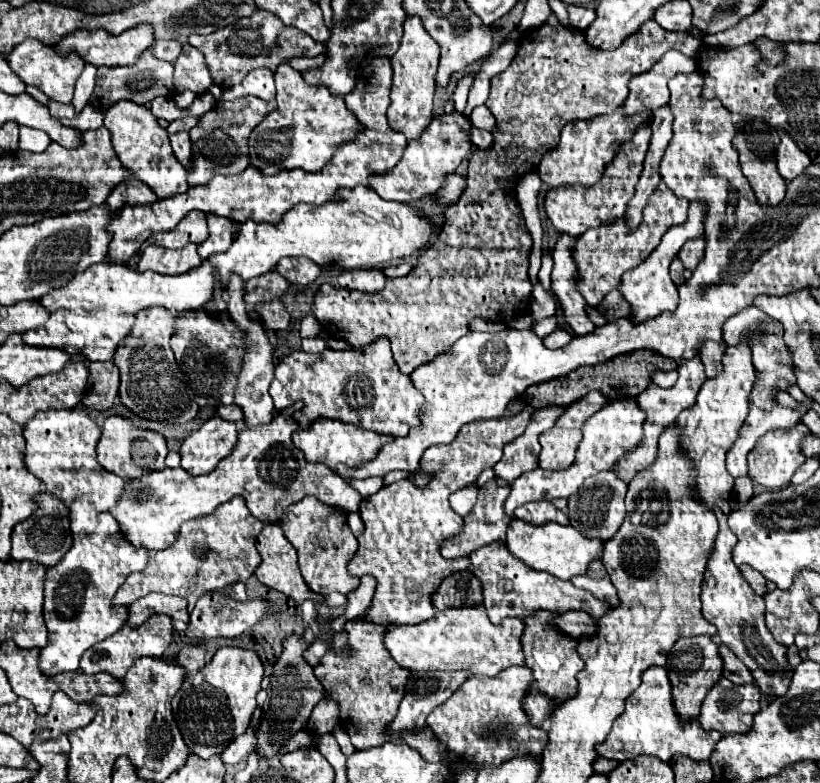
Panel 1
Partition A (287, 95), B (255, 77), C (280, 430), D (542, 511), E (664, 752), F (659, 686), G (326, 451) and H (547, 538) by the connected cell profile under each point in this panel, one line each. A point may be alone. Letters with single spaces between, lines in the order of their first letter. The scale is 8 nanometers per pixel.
A
B
C
D
E F
G
H

